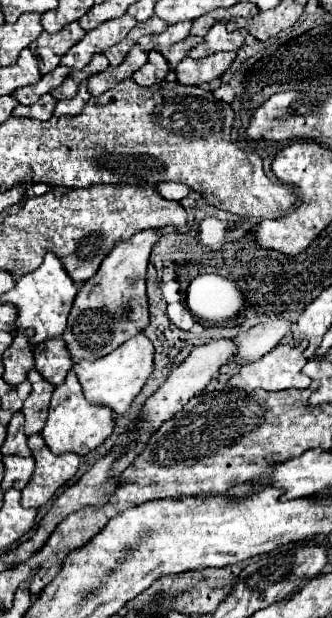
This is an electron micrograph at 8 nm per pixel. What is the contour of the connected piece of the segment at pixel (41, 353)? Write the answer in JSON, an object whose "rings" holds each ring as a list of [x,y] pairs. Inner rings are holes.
{"rings":[[[47,339],[33,349],[35,369],[51,383],[61,385],[65,381],[67,371],[73,367],[71,355],[63,343],[63,339]]]}

